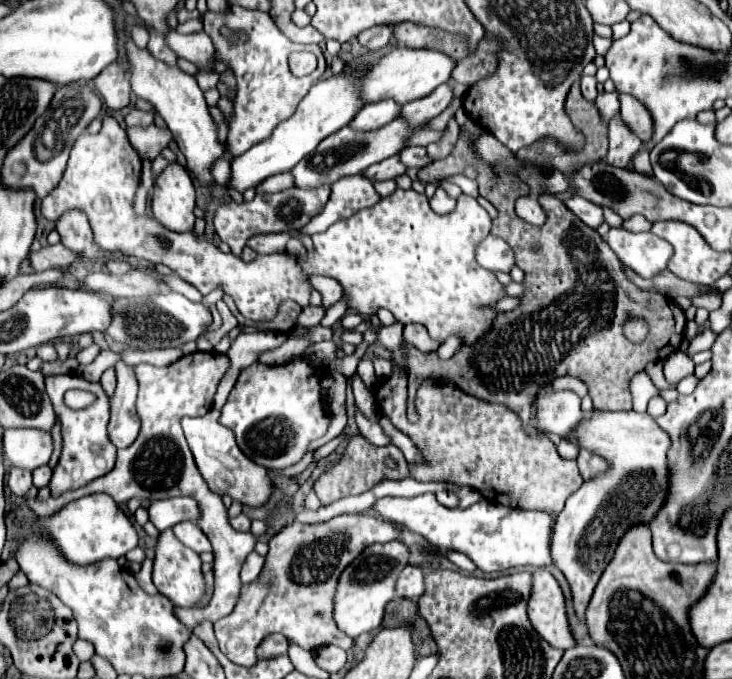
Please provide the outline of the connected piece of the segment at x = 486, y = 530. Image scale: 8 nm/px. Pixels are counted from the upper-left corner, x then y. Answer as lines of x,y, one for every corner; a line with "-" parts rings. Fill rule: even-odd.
433,493
417,497
383,497
375,503
375,511
387,521
423,535
439,549
465,553
485,573
497,573
511,567
547,567
553,563
551,533
555,521
547,513
509,509
487,499
481,499
463,511
447,509
439,505

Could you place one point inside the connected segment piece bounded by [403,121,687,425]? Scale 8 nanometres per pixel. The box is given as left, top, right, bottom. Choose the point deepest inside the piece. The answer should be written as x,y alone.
570,319

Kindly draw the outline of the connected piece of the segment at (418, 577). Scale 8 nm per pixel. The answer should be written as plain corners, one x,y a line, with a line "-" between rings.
407,565
397,581
397,597
409,597
409,599
419,599
425,589
425,577
421,567
417,565

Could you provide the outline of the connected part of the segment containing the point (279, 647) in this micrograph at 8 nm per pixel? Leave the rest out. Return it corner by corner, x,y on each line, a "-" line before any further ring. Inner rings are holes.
275,633
275,635
269,635
261,643
257,657
259,659
273,659
273,657
279,657
279,655
287,655
287,651
289,651
289,641
283,635

